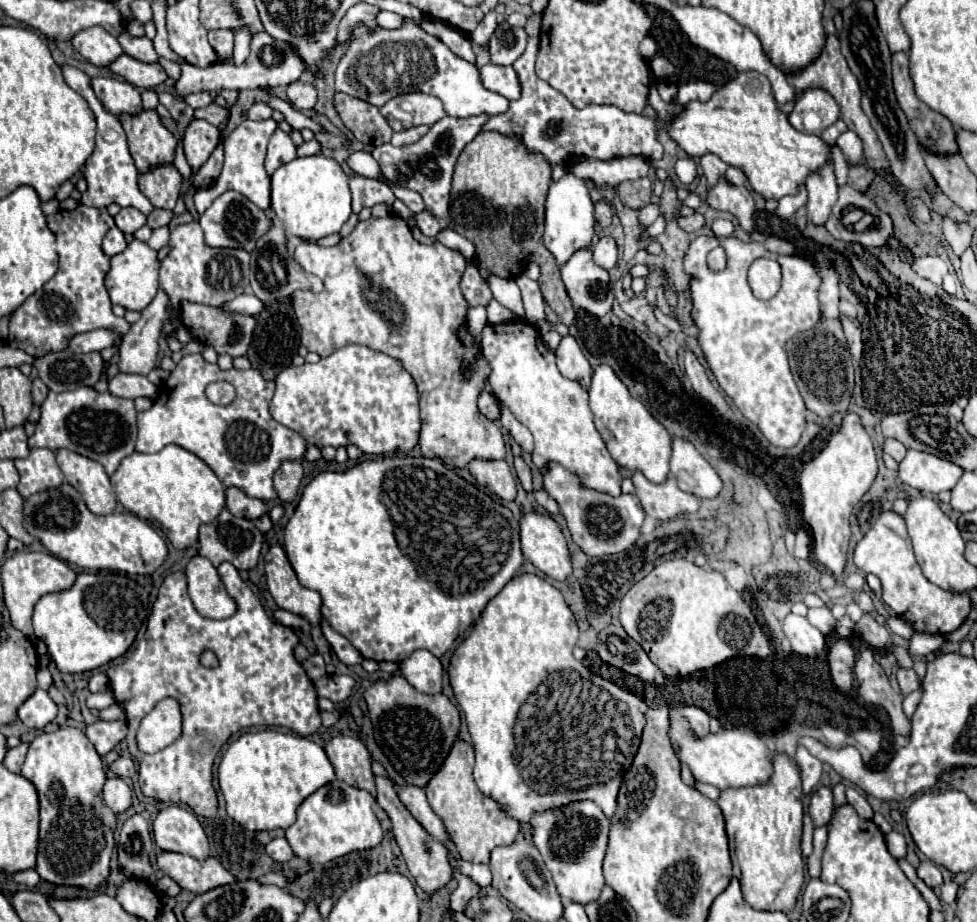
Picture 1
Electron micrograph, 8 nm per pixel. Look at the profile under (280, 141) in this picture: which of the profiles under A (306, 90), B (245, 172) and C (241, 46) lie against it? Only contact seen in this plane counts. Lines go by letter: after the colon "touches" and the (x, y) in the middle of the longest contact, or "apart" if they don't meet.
A: apart
B: touches (266, 152)
C: apart

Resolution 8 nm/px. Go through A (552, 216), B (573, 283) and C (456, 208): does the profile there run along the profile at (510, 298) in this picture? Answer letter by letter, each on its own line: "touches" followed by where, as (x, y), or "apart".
A: apart
B: apart
C: touches (499, 275)

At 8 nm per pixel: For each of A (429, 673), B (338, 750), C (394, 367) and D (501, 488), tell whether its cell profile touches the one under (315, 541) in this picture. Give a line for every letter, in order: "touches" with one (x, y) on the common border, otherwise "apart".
A: touches (419, 649)
B: apart
C: touches (393, 453)
D: touches (486, 490)

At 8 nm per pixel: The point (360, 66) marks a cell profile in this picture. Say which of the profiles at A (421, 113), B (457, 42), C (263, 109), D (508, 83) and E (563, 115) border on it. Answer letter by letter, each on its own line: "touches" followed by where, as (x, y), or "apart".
A: touches (422, 93)
B: touches (446, 45)
C: apart
D: touches (490, 89)
E: touches (503, 111)

